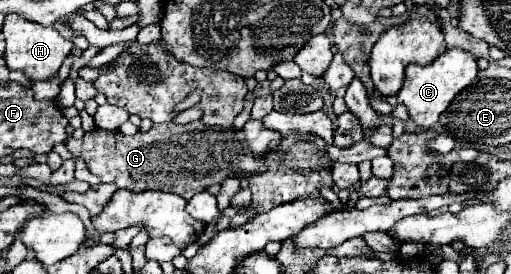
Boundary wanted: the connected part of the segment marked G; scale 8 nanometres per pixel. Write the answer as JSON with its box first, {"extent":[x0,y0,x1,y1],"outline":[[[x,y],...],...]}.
{"extent":[67,120,261,200],"outline":[[[199,120],[185,126],[175,122],[153,124],[149,132],[137,132],[133,136],[123,136],[119,130],[109,132],[95,128],[85,132],[81,140],[69,138],[67,148],[73,158],[85,160],[87,168],[99,176],[101,182],[113,182],[131,192],[173,192],[185,200],[227,176],[249,178],[249,174],[257,174],[261,168],[261,158],[255,158],[251,150],[245,148],[243,130],[209,128]]]}

